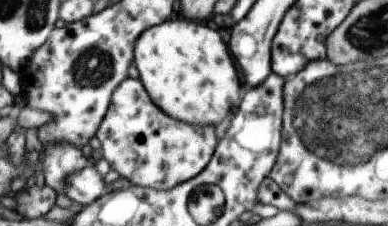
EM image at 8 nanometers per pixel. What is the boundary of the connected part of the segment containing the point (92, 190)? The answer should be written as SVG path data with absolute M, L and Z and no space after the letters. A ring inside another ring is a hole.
M85 166L81 168L81 172L69 174L65 178L65 188L63 194L71 202L77 202L82 206L87 206L95 202L107 189L107 184L103 183L103 178L97 173L93 166Z

